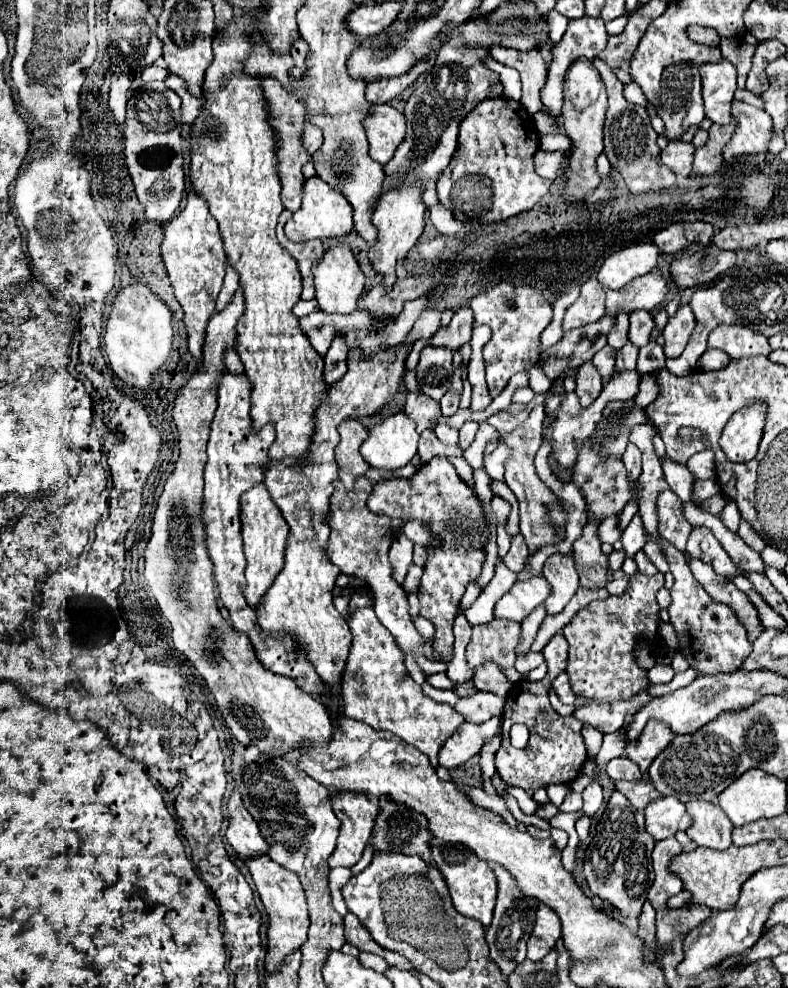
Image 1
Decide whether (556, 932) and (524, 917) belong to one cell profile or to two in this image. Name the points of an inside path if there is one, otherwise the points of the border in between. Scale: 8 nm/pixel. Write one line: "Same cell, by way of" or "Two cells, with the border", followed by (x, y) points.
Two cells, with the border (527, 959), (527, 943), (530, 939), (530, 936), (532, 935), (534, 924), (536, 923), (536, 912), (539, 903)

